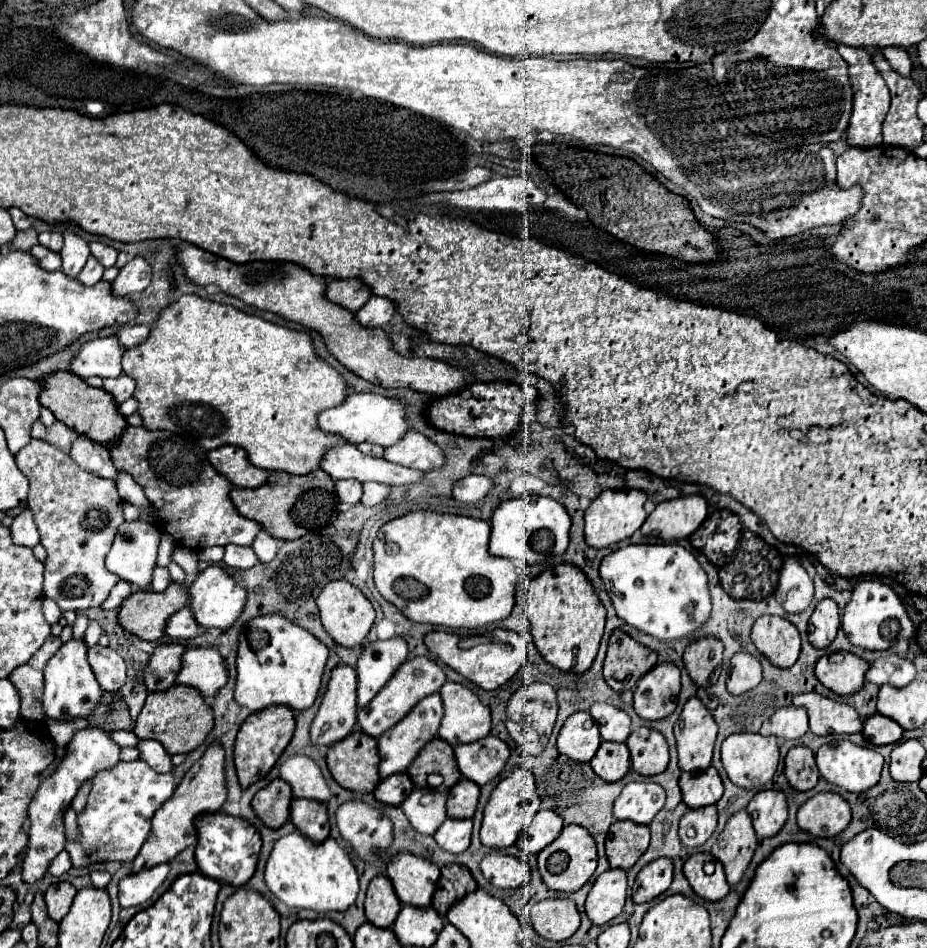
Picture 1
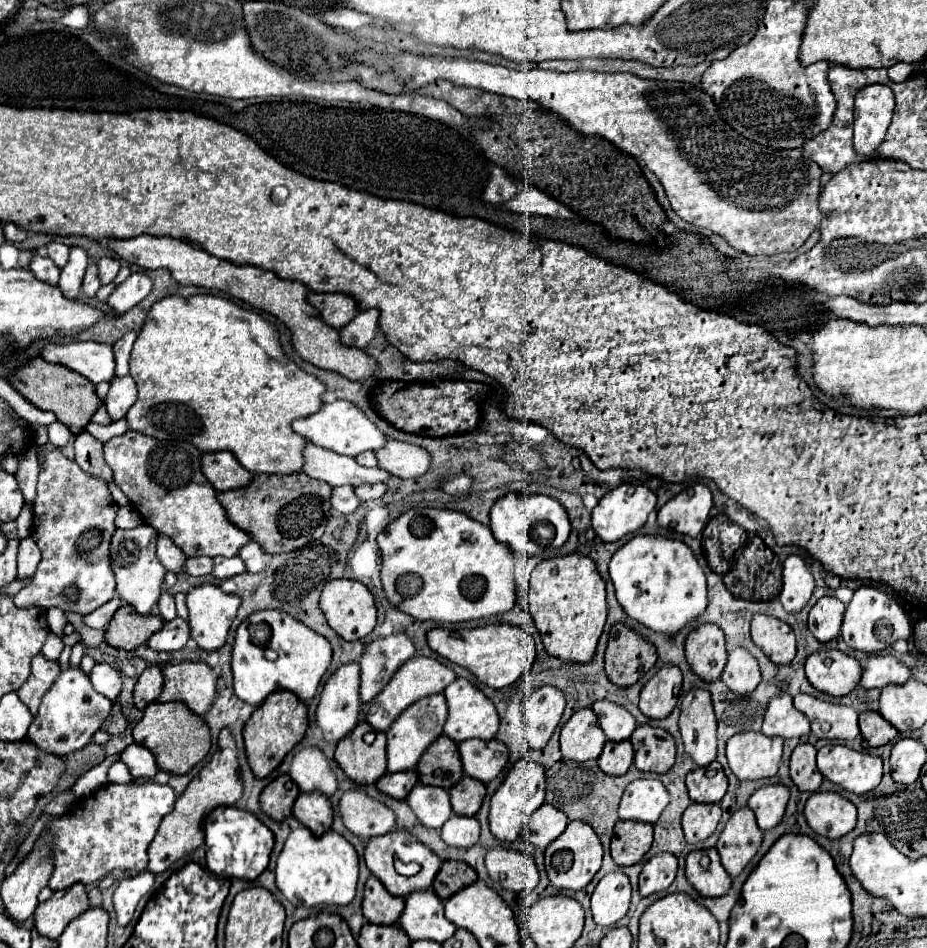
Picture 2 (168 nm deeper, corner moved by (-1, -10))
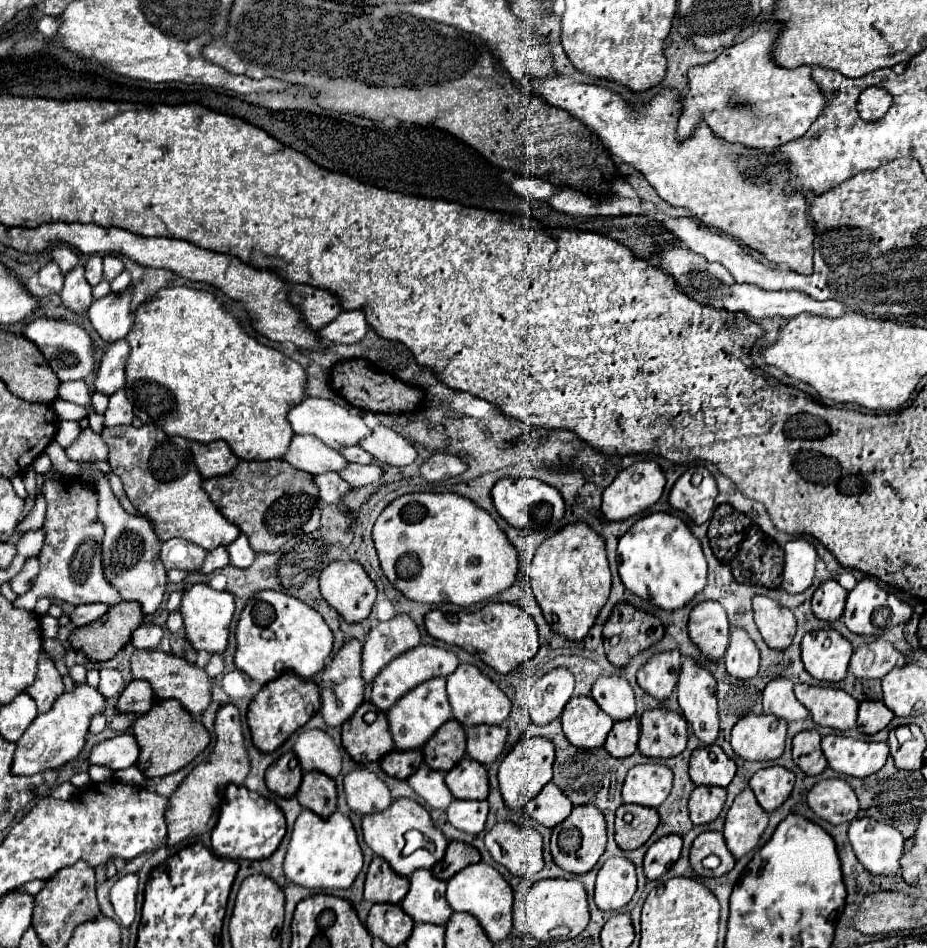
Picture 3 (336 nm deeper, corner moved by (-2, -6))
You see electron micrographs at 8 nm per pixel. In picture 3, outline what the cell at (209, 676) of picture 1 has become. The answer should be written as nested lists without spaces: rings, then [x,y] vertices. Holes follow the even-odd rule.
[[[158,649],[154,651],[136,651],[132,657],[132,675],[134,679],[146,679],[154,695],[158,699],[178,699],[192,715],[200,715],[212,701],[210,689],[212,689],[212,679],[204,669],[200,669],[194,663],[188,663],[182,657],[176,657],[172,653],[162,653]]]

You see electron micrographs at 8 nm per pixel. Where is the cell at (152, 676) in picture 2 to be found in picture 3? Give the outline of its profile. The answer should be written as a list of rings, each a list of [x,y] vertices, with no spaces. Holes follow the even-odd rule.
[[[134,679],[120,695],[116,707],[120,713],[136,713],[142,715],[152,707],[154,693],[148,681],[144,679]]]

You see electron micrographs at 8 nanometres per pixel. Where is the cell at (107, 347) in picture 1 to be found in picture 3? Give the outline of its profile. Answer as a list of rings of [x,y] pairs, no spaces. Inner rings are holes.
[[[36,319],[26,325],[24,337],[28,337],[32,343],[38,345],[38,349],[46,357],[46,363],[52,367],[52,371],[58,375],[60,381],[86,379],[88,375],[94,373],[94,365],[96,365],[94,341],[90,339],[90,335],[82,327],[78,327],[74,323],[66,323],[66,321]]]

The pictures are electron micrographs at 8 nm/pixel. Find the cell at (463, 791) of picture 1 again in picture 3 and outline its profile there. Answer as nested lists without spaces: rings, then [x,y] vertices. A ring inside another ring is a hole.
[[[464,757],[452,771],[446,773],[446,785],[456,799],[482,801],[488,797],[486,767]]]

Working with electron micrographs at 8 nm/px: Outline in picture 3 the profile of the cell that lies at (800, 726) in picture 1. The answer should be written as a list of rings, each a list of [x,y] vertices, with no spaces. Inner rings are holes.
[[[788,679],[770,681],[766,685],[764,697],[762,697],[764,699],[764,713],[784,719],[786,723],[808,719],[810,713],[808,713],[808,709],[802,707],[802,703],[796,701],[792,687],[794,687],[794,683]]]

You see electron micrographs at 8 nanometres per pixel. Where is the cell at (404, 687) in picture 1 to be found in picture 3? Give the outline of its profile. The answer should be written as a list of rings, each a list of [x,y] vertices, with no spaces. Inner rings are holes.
[[[418,645],[410,653],[396,657],[394,661],[390,661],[390,665],[386,665],[386,669],[382,669],[380,677],[376,677],[376,681],[372,683],[372,705],[380,711],[388,711],[400,697],[404,697],[414,687],[436,677],[448,677],[458,665],[460,661],[454,653],[436,645]]]

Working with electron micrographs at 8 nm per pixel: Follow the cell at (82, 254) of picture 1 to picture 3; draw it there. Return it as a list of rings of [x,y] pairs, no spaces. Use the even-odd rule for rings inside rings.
[[[76,265],[64,275],[64,287],[60,291],[62,303],[76,313],[84,313],[92,305],[92,287],[84,279],[84,265]]]

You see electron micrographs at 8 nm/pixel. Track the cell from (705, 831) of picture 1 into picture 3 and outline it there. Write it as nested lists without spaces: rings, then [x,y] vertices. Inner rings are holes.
[[[696,787],[688,801],[690,819],[694,825],[706,825],[714,821],[726,801],[726,789],[722,787]]]

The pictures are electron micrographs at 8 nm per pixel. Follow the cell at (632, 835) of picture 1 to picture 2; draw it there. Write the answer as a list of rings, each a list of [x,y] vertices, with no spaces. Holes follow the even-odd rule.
[[[617,821],[611,839],[611,857],[617,865],[635,865],[653,843],[653,825],[639,821]]]

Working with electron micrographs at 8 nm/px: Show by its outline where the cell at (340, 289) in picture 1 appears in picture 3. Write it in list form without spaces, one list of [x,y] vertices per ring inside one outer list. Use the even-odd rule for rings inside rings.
[[[294,285],[290,289],[288,299],[292,305],[296,305],[302,311],[304,321],[316,331],[332,323],[342,313],[340,299],[326,289],[318,289],[310,285]]]

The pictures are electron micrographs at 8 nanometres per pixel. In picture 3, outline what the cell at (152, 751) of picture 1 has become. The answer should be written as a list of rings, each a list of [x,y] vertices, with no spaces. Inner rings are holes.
[[[120,735],[98,743],[90,753],[90,763],[106,765],[114,771],[120,771],[136,765],[138,757],[140,757],[140,747],[134,735]]]

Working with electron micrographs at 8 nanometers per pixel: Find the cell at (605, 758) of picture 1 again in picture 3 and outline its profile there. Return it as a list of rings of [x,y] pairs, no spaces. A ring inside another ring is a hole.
[[[626,719],[626,721],[618,721],[612,727],[612,733],[608,735],[604,749],[612,755],[612,757],[630,757],[636,751],[638,745],[638,735],[640,735],[640,725],[638,719]]]

